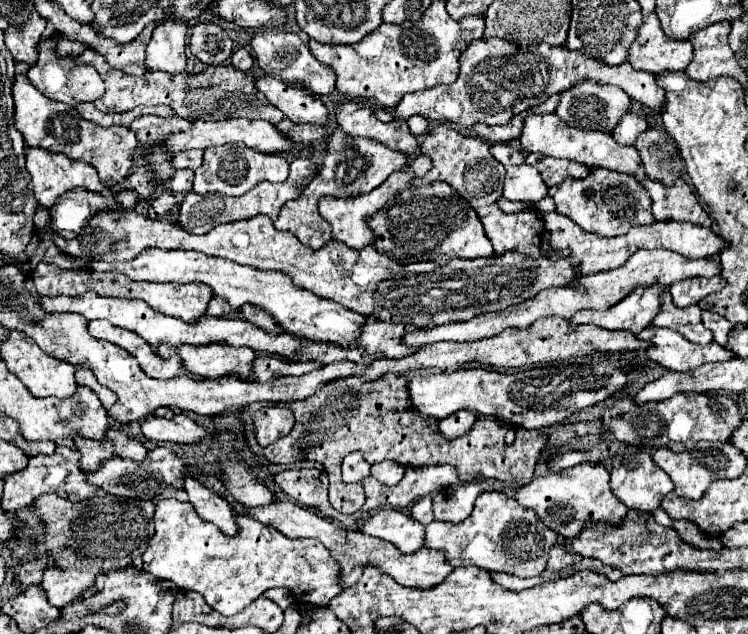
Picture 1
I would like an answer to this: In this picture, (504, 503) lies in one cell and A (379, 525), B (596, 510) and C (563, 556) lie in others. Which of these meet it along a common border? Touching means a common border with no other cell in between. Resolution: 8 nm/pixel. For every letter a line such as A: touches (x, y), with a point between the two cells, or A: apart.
A: touches (425, 535)
B: touches (538, 516)
C: touches (548, 556)

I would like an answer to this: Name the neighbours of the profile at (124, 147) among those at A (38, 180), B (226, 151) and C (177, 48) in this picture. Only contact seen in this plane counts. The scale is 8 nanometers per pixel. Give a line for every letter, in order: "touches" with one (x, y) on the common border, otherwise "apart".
A: touches (74, 159)
B: apart
C: apart

